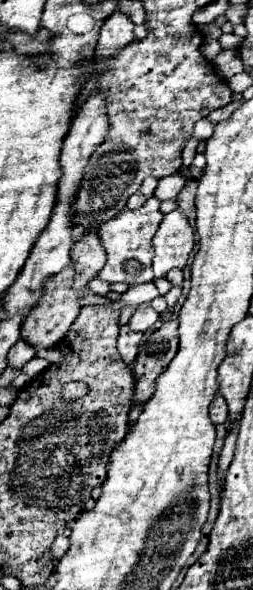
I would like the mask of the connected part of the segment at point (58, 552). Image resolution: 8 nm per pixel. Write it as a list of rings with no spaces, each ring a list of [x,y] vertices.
[[[59,534],[59,536],[55,538],[53,548],[51,548],[51,554],[55,556],[55,562],[57,562],[65,552],[67,552],[67,548],[69,548],[69,538],[63,536],[63,534]]]

